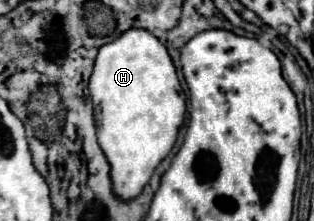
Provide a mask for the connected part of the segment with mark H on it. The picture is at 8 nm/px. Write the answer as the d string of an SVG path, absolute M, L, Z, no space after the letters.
M129 29L115 41L105 43L95 59L95 69L89 79L89 94L95 109L97 139L111 165L115 193L119 193L119 197L137 197L151 179L155 167L173 149L179 127L185 119L185 93L165 45L145 29Z

